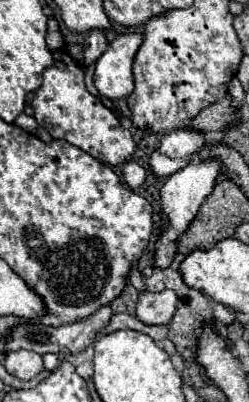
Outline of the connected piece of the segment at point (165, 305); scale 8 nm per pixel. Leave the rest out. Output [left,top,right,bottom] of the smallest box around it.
[129,265,177,325]

